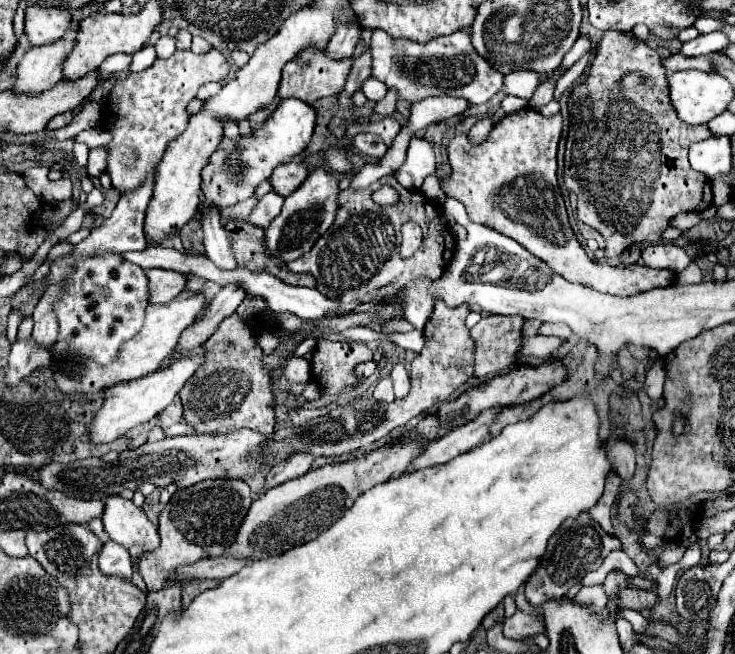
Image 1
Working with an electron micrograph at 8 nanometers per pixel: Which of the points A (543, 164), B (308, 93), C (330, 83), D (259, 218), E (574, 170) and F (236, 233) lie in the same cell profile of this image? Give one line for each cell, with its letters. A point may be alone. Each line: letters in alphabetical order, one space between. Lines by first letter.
A
B C
D
E
F

